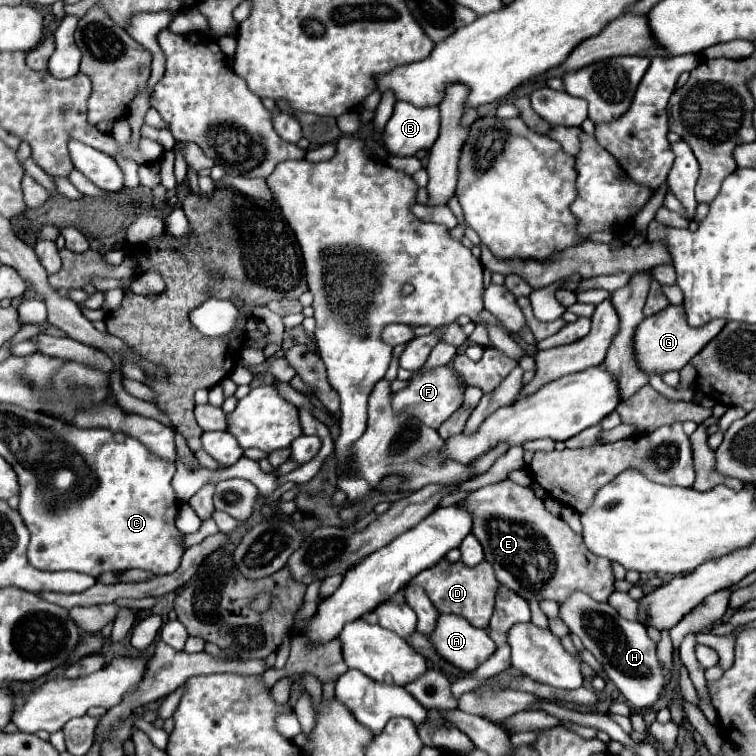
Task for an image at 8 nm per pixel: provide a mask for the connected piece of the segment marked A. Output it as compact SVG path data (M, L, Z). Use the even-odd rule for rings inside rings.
M439 614L435 630L427 638L435 652L461 672L475 670L495 652L495 642L485 630L453 614Z

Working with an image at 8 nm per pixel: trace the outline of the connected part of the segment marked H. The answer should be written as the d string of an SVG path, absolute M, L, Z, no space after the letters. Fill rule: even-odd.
M571 592L571 596L559 604L559 616L569 626L569 632L577 634L603 666L605 676L617 686L625 700L635 708L653 706L665 690L667 678L655 656L655 644L649 640L645 626L625 620L607 602L597 602L585 592Z

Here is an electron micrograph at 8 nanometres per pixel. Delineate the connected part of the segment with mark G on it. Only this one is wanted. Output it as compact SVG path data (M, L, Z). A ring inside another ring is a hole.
M667 306L661 312L645 318L635 334L633 334L633 356L635 364L645 372L645 374L665 374L669 370L681 370L707 342L711 342L725 322L709 322L709 326L699 326L691 328L685 322L685 314L681 314L681 306Z

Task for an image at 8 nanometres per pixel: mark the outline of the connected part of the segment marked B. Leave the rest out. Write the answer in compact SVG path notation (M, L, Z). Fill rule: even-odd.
M397 102L393 116L389 118L381 144L389 156L415 156L419 150L429 150L437 140L439 130L439 108L415 108L409 102Z

